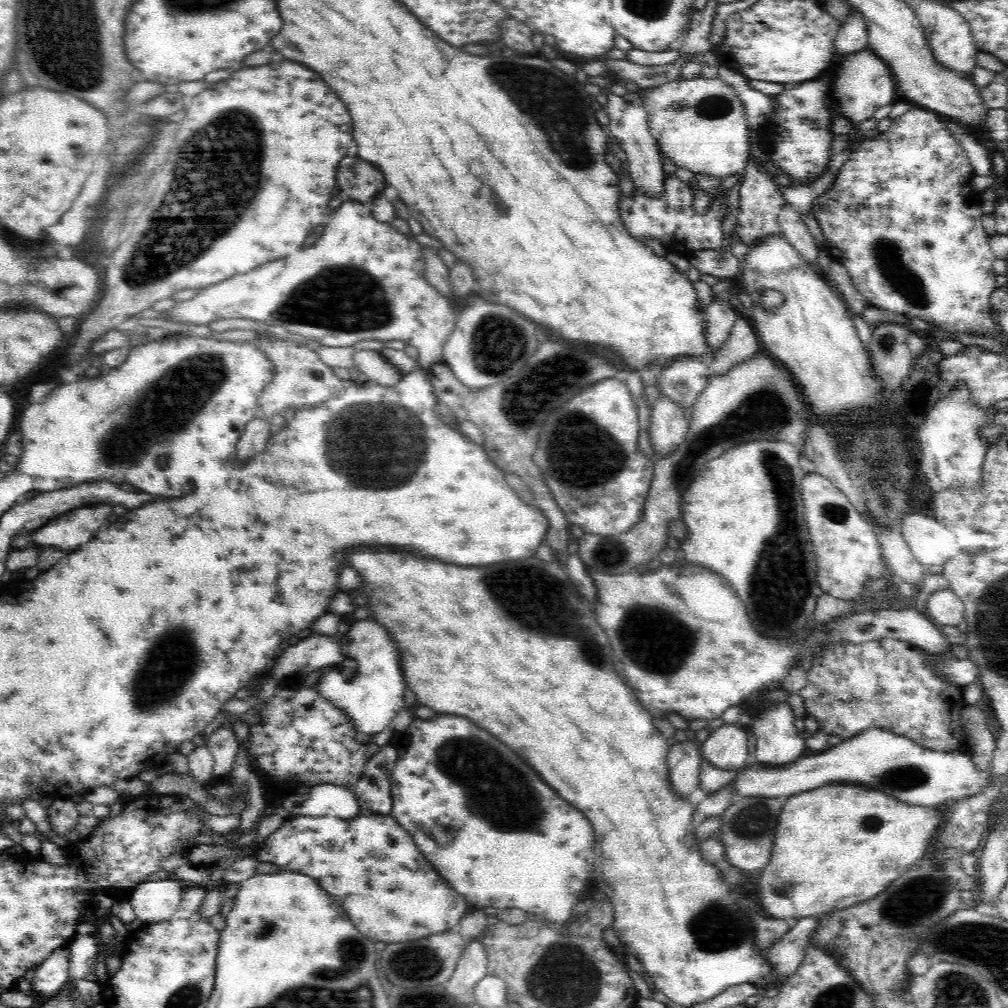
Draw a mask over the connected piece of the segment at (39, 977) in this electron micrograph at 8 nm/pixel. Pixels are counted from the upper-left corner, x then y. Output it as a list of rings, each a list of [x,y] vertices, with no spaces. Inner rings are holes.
[[[68,946],[52,951],[36,968],[31,982],[32,991],[46,996],[59,992],[68,982],[70,951]]]

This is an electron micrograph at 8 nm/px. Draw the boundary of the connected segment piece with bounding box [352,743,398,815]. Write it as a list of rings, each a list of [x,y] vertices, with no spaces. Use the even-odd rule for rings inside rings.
[[[389,743],[370,758],[368,766],[364,767],[364,774],[360,780],[352,782],[356,784],[354,794],[360,803],[362,810],[374,810],[368,812],[380,815],[390,815],[392,812],[391,770],[398,761],[398,751]]]

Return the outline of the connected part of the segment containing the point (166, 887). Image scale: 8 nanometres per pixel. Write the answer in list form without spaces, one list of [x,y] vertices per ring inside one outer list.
[[[174,878],[144,881],[134,889],[128,901],[138,920],[146,923],[162,922],[176,912],[187,887],[189,884]]]

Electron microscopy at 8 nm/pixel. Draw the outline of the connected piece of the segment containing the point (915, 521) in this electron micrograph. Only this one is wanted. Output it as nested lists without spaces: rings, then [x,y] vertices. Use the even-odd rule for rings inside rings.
[[[914,512],[902,522],[904,540],[914,558],[930,570],[939,570],[954,554],[955,534],[924,512]]]

